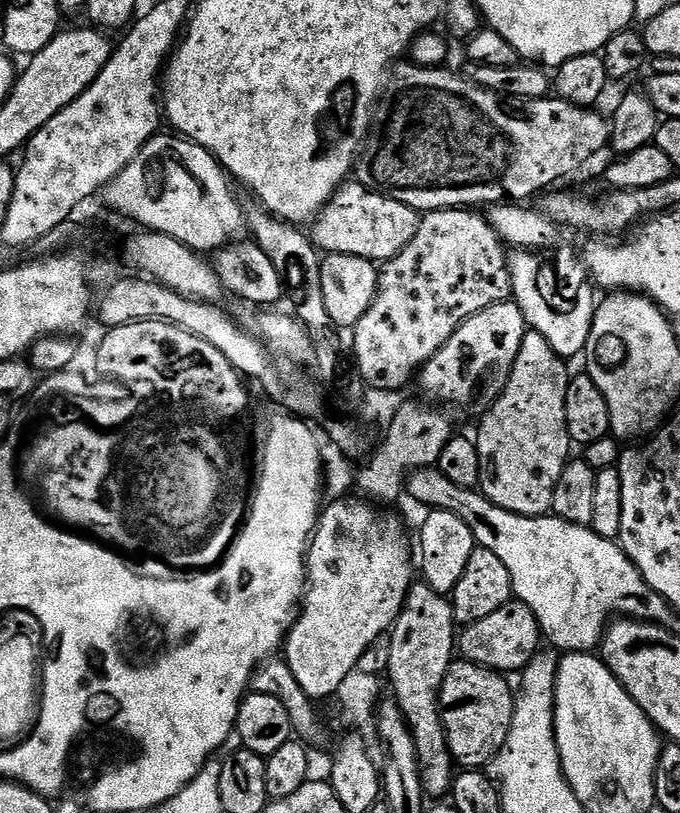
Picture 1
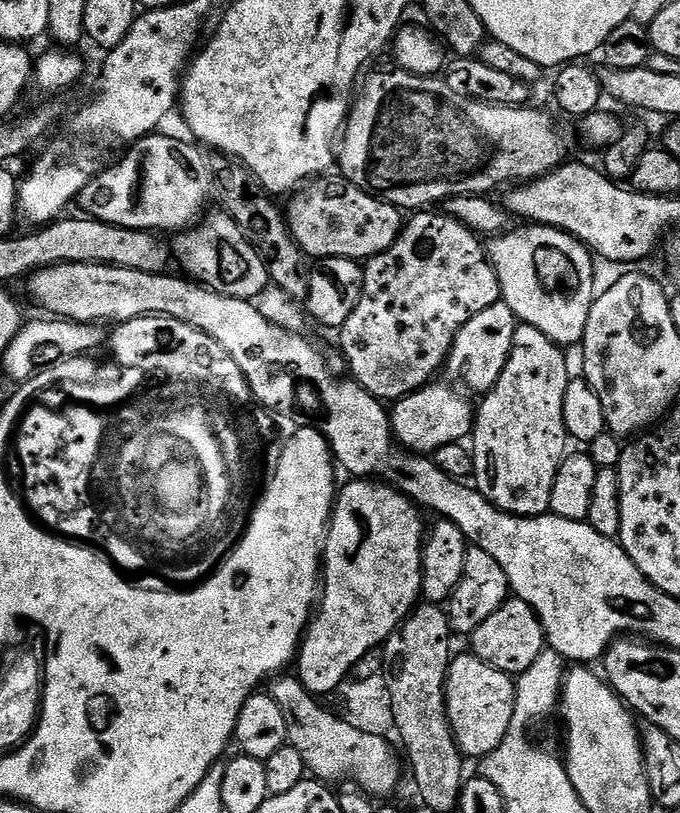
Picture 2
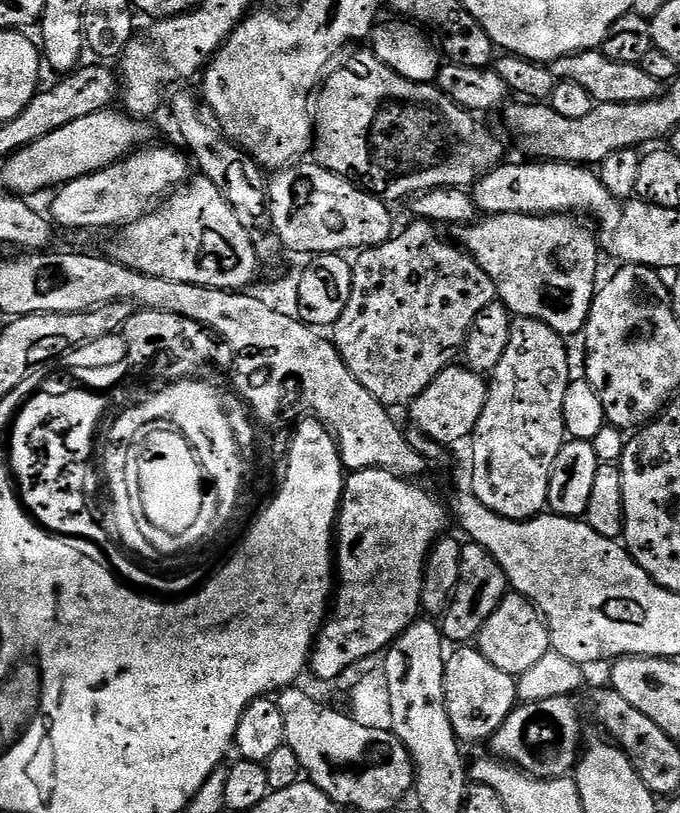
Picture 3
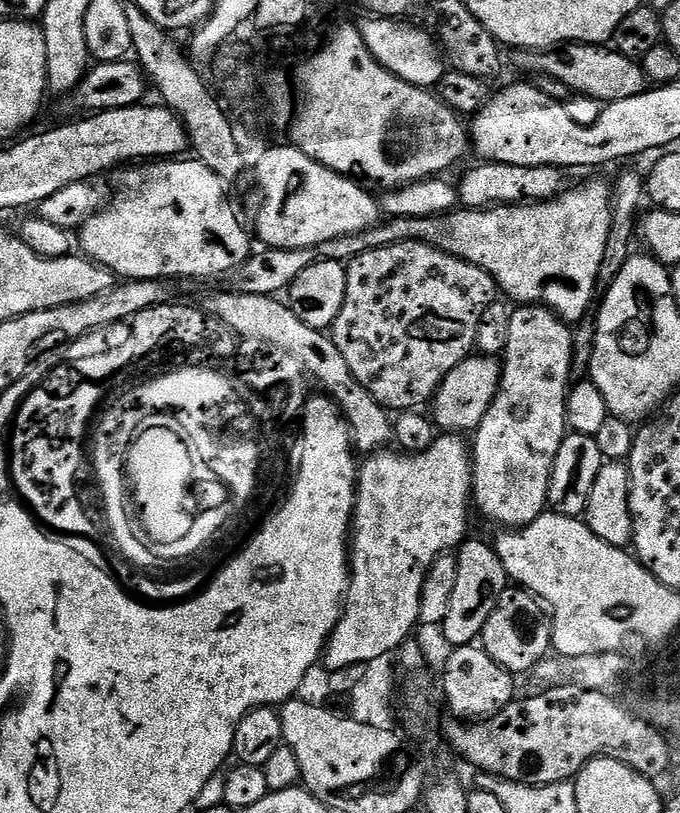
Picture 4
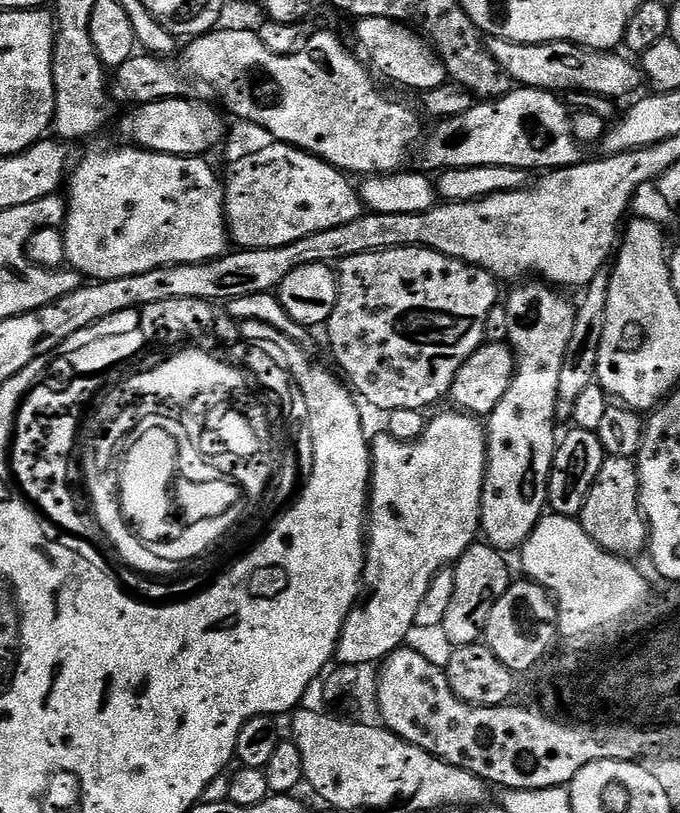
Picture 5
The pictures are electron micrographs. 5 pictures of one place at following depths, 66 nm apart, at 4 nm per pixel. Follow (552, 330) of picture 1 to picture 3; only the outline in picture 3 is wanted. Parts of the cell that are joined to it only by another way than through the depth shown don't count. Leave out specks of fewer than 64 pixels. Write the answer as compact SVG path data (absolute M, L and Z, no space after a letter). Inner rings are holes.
M498 214L497 216L484 216L477 219L471 224L466 224L455 229L455 239L458 241L459 247L463 248L468 255L474 258L474 262L478 262L478 266L482 266L482 270L486 270L486 274L490 278L490 282L494 282L496 294L499 303L508 307L509 313L513 317L525 316L526 318L534 318L538 322L542 322L546 326L550 326L550 330L554 330L558 335L571 338L571 336L579 337L586 325L588 325L588 315L592 309L592 300L596 297L598 291L598 283L596 284L596 267L602 261L602 252L598 247L598 236L595 231L587 223L583 224L583 219L577 218L572 214L557 214L554 216L531 216L530 214Z

